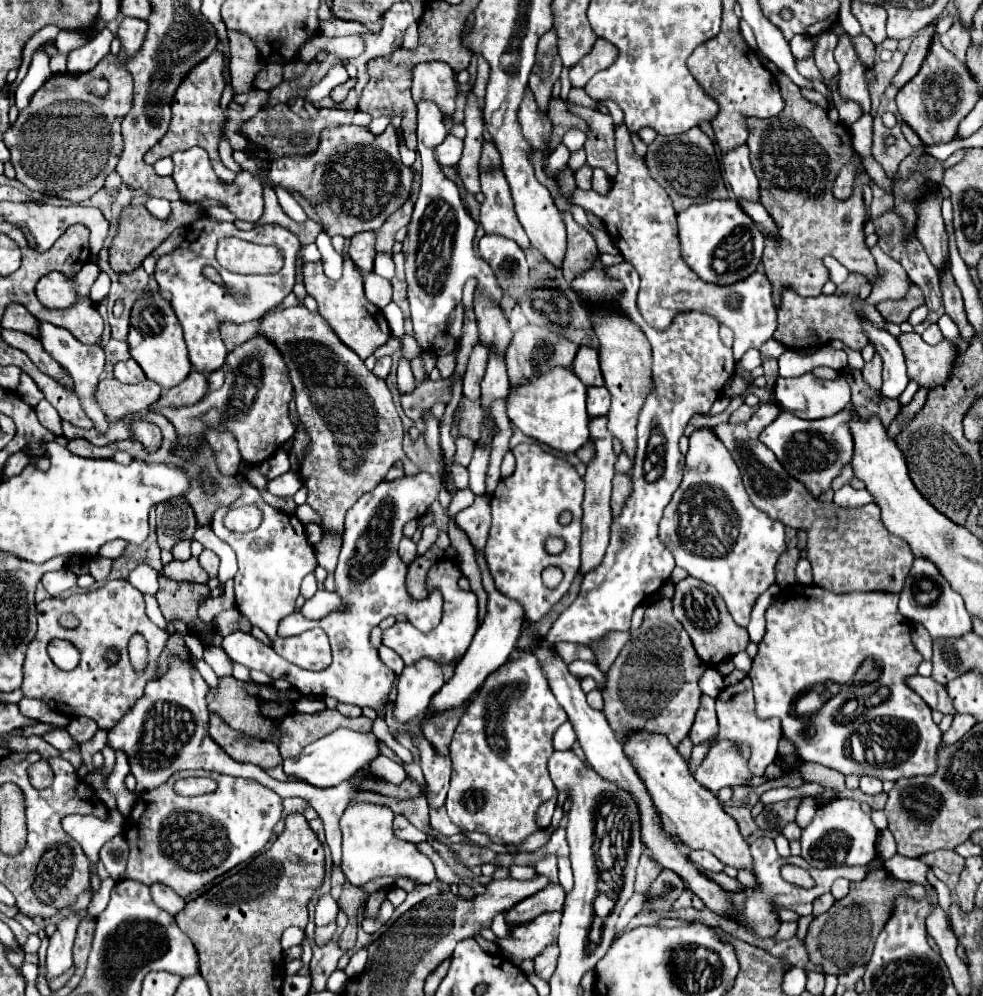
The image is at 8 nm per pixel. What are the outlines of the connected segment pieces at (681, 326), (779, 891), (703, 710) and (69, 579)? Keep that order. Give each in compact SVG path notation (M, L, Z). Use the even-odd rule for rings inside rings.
M630 264L604 266L604 272L624 284L622 294L614 300L612 308L638 324L652 344L652 374L654 388L640 412L638 420L638 450L632 468L632 494L622 508L620 518L612 522L610 546L602 564L584 576L578 598L566 608L548 632L550 642L578 642L590 646L592 640L604 638L610 630L628 630L632 610L664 586L674 570L672 554L658 540L658 522L664 506L670 502L674 490L682 482L684 454L678 448L678 440L692 414L708 412L720 396L726 380L734 374L732 350L720 342L718 320L702 312L682 312L674 318L672 326L664 332L656 332L648 326L638 308L638 272Z
M758 838L752 846L750 846L750 852L754 852L754 878L756 878L756 888L750 890L750 888L742 888L738 892L728 892L728 898L732 900L734 908L736 908L736 922L738 926L746 928L750 934L754 934L756 938L772 938L778 928L780 928L780 916L778 916L778 908L786 908L786 910L794 910L796 914L800 916L808 916L812 912L812 902L824 894L824 892L830 892L830 886L836 878L848 878L848 880L862 880L870 866L832 866L832 868L814 868L814 866L808 866L808 862L804 862L802 856L788 856L788 858L782 858L778 852L776 852L776 846L774 846L774 840L772 838ZM782 864L796 864L804 870L810 872L810 876L814 878L814 888L810 890L804 890L796 884L790 884L786 880L782 880L780 876L780 866Z
M702 694L700 698L700 708L696 712L696 720L690 730L690 738L694 744L710 740L718 732L718 720L716 720L716 710L714 710L714 698Z
M62 568L58 572L46 572L42 576L42 584L50 596L60 596L64 590L76 586L76 574L68 568Z

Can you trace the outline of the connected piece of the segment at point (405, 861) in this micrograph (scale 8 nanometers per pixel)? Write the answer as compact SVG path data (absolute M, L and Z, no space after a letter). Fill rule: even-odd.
M356 802L344 810L340 818L340 830L342 830L342 866L340 868L346 874L350 884L362 886L372 878L380 878L380 876L392 876L392 878L406 876L416 882L432 882L436 878L430 858L418 852L412 842L406 842L394 836L392 820L394 820L394 812L386 804Z

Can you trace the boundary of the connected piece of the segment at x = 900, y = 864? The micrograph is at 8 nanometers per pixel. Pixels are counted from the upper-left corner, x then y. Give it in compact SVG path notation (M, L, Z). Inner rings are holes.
M894 854L890 860L884 862L884 868L896 876L898 880L908 880L908 882L918 882L924 884L926 890L930 892L930 884L926 880L926 870L928 866L920 858L904 858L902 854Z

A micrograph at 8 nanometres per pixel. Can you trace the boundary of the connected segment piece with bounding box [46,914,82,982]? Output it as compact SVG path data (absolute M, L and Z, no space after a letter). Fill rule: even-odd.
M72 914L58 924L54 936L50 936L48 958L46 958L46 980L64 974L72 966L72 944L76 936L76 926L80 922L80 914Z

